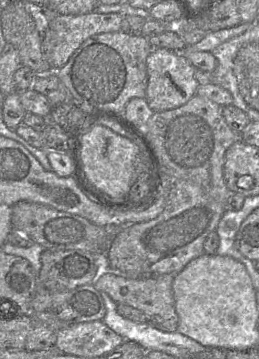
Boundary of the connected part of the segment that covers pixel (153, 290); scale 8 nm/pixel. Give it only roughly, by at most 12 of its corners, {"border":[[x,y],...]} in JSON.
{"border":[[102,270],[94,281],[117,304],[176,332],[174,274],[125,278]]}

